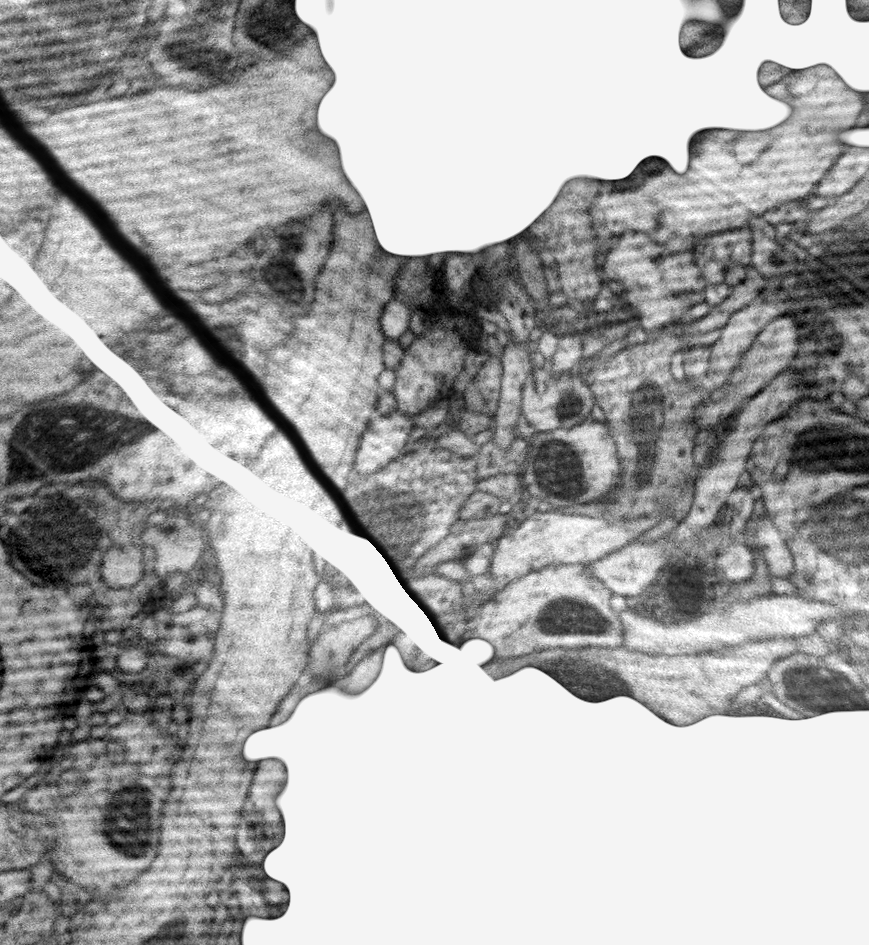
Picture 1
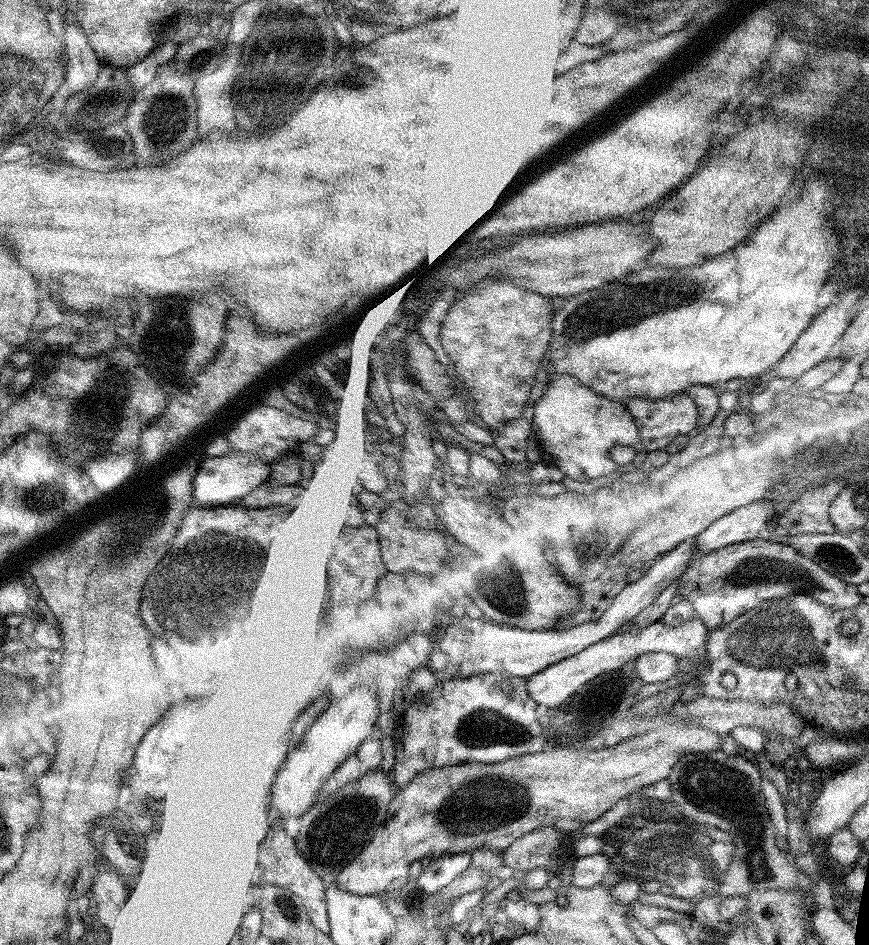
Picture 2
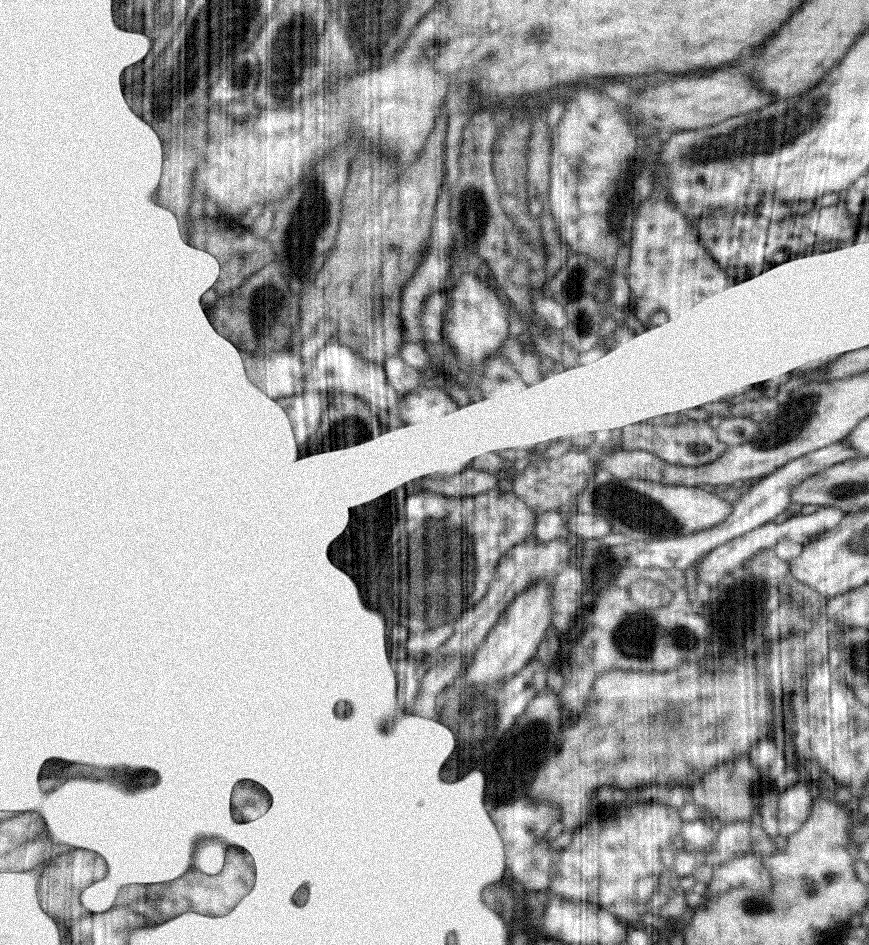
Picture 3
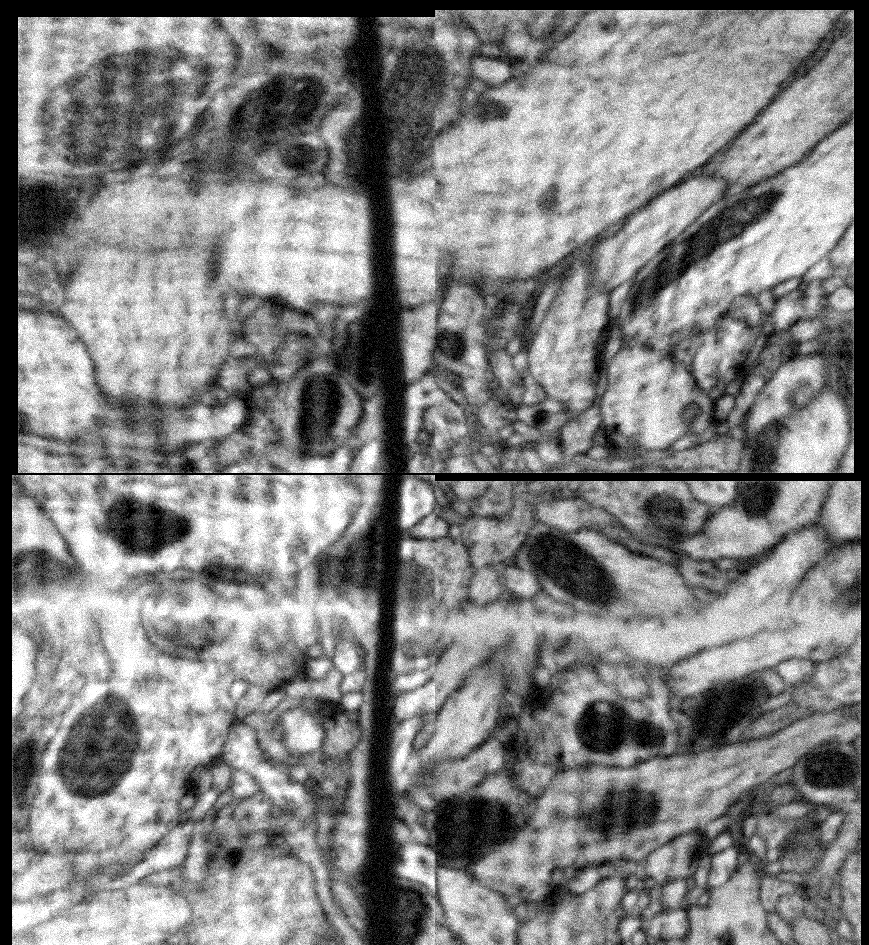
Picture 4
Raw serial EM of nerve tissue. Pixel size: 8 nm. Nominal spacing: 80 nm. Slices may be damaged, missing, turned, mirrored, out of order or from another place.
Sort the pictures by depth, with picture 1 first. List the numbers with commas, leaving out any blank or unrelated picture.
1, 2, 4, 3

